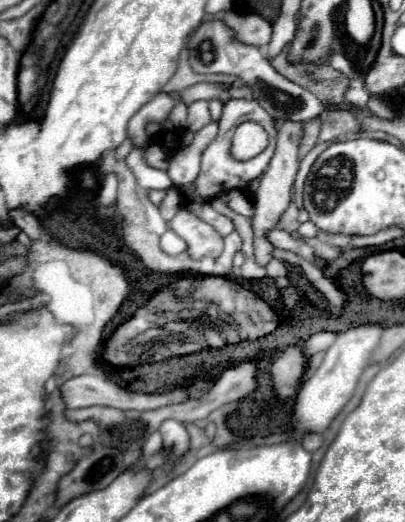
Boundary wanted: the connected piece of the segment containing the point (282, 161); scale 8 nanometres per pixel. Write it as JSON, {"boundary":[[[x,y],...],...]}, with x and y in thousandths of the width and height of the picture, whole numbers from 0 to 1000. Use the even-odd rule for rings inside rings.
{"boundary":[[[701,232],[691,239],[691,251],[686,251],[686,282],[681,282],[681,293],[677,301],[667,305],[667,316],[662,324],[647,331],[642,339],[642,354],[632,362],[632,404],[627,404],[627,416],[622,416],[622,435],[627,435],[627,481],[632,481],[632,500],[642,508],[662,508],[667,496],[672,496],[672,469],[657,462],[652,446],[677,439],[681,423],[691,420],[691,412],[706,404],[711,389],[716,389],[716,366],[721,366],[721,354],[726,354],[726,343],[731,343],[731,328],[736,328],[736,274],[746,266],[746,236],[711,236]]]}

